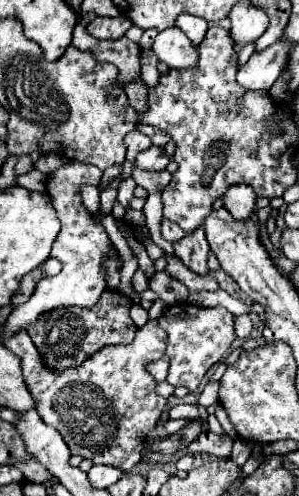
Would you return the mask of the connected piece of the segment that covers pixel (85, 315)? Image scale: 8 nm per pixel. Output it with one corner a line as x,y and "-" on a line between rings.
105,291
99,299
97,305
83,309
83,307
57,307
49,313
45,313
33,327
29,327
29,337
33,339
33,343
37,345
43,361
47,367
53,367
57,371
65,369
65,367
77,367
79,363
83,363
87,357
91,357
97,349
105,347
105,345
127,345
133,341
137,327
129,317
129,309
131,309
131,299
119,291

